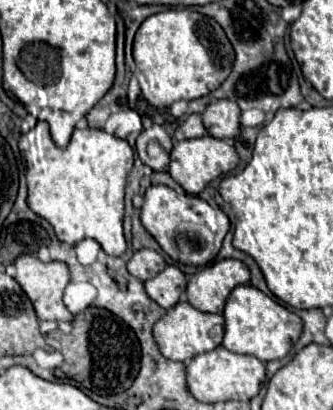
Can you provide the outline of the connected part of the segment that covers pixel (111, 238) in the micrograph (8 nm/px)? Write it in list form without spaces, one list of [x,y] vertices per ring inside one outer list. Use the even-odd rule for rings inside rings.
[[[37,122],[35,128],[21,134],[19,150],[27,162],[27,186],[29,186],[29,208],[45,218],[53,228],[61,242],[77,244],[83,238],[93,238],[101,244],[101,248],[109,256],[121,256],[125,252],[125,236],[123,236],[123,214],[125,214],[125,186],[127,176],[133,168],[133,150],[127,140],[121,140],[113,134],[107,134],[99,128],[75,128],[71,142],[67,148],[57,148],[49,134],[47,122]]]

